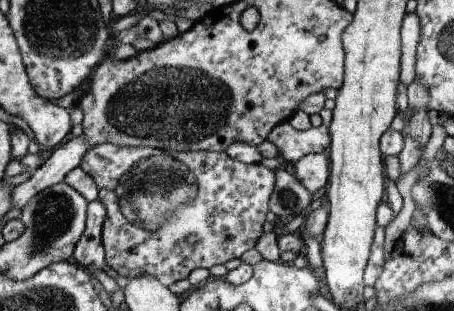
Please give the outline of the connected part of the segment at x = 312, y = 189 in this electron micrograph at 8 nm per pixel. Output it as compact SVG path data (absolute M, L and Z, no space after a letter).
M324 153L308 154L291 165L293 175L311 195L323 191L330 176L330 161Z

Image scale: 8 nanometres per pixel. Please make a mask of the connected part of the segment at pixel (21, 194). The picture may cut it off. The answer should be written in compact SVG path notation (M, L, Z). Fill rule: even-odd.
M84 134L67 138L63 144L51 151L52 155L41 168L38 167L26 182L12 190L12 208L22 210L32 196L54 184L64 182L66 175L80 166L84 154L90 148L92 144Z

